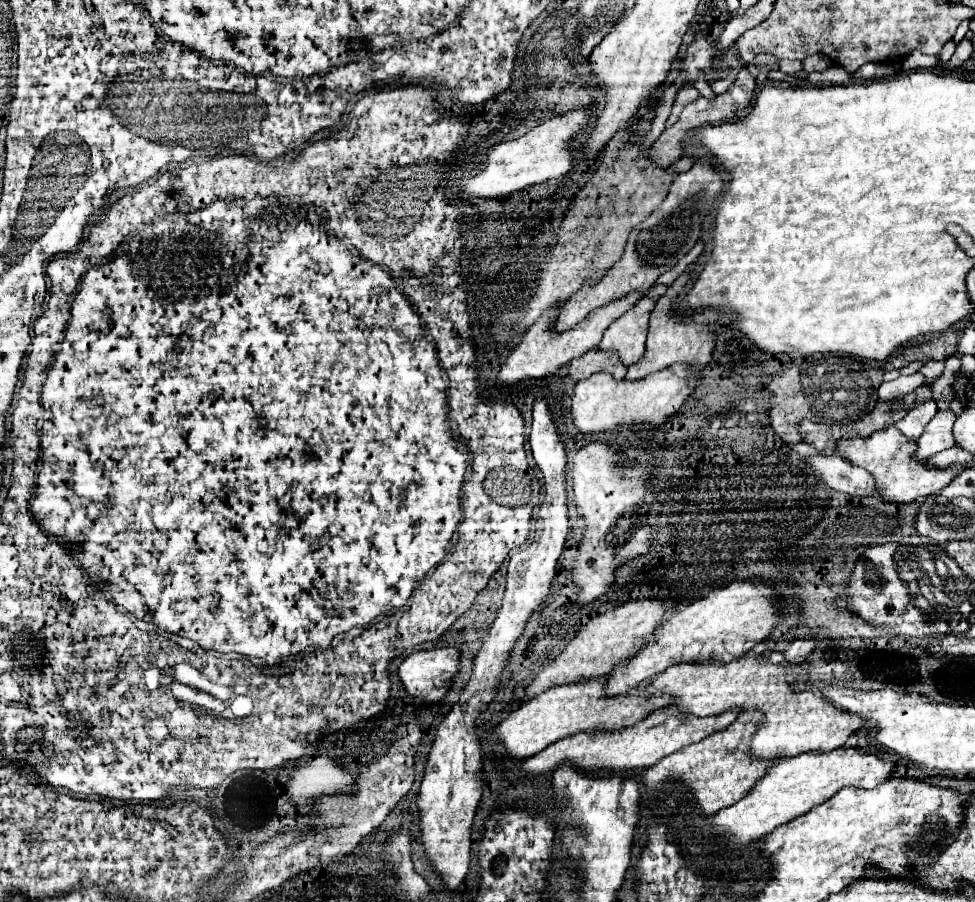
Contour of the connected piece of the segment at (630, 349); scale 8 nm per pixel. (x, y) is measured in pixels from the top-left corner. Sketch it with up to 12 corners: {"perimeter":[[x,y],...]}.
{"perimeter":[[666,286],[614,320],[600,342],[630,366],[646,352],[648,318]]}

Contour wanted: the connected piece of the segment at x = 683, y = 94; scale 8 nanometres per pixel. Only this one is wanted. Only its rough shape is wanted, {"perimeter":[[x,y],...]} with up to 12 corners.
{"perimeter":[[682,88],[676,94],[666,126],[672,126],[684,106],[700,94],[696,88]]}

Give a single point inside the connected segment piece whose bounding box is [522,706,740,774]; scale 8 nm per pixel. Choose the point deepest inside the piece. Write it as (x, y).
(664, 732)

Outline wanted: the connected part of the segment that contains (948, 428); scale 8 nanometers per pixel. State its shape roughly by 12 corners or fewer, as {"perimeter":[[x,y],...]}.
{"perimeter":[[938,412],[918,440],[926,460],[952,448],[952,412]]}

